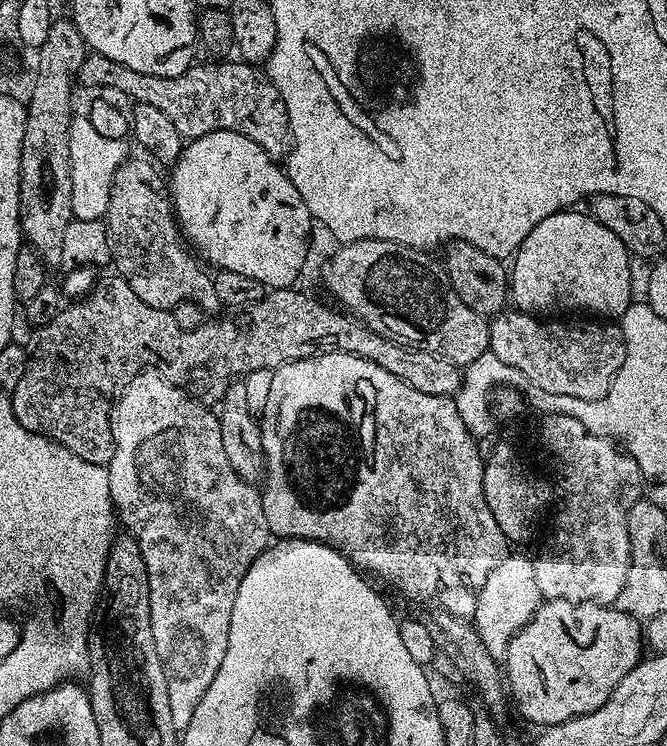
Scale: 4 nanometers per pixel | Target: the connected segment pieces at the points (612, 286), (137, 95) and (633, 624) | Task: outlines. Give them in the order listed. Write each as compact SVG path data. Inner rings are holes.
M561 210L559 212L555 212L554 214L550 214L546 218L542 218L542 222L538 222L538 226L534 226L534 230L530 230L530 234L526 234L526 238L522 242L522 246L516 253L511 257L510 260L510 300L511 303L515 305L519 311L522 312L531 312L533 314L560 314L556 312L584 312L580 314L587 314L592 318L619 318L627 308L631 306L634 302L634 296L632 296L632 263L634 263L633 257L630 255L628 251L628 247L624 245L622 242L622 238L618 238L618 234L614 234L614 230L606 230L606 226L602 226L602 222L598 222L595 218L591 216L587 211L581 210L581 212L576 212L580 210Z
M92 52L85 55L78 80L93 90L114 86L117 90L123 90L129 101L155 106L162 110L162 114L166 114L166 118L170 118L170 122L174 122L174 130L178 130L178 134L189 141L218 130L230 130L258 142L258 146L262 146L268 156L287 157L290 133L286 106L267 75L259 67L243 62L208 63L212 64L196 62L182 74L162 78L138 74L138 70L122 66L122 62L114 62L102 54Z
M544 600L540 608L514 634L506 657L506 688L511 703L532 724L561 724L575 716L590 714L610 698L610 694L642 659L642 624L635 616L606 604L571 604L568 600Z

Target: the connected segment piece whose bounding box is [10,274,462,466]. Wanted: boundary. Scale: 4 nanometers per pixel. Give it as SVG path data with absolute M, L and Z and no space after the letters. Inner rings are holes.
M101 275L85 296L65 303L54 319L31 333L33 336L26 341L28 361L25 373L17 388L10 392L14 414L26 430L37 432L40 436L49 436L86 462L106 466L112 461L116 449L112 433L114 401L124 391L124 387L149 366L155 366L164 374L176 372L175 383L185 389L189 396L195 396L201 404L209 406L215 405L226 394L233 380L247 373L267 368L275 370L284 364L321 356L327 352L366 358L376 366L382 366L382 370L390 370L394 378L406 382L421 394L455 397L460 388L462 372L454 362L433 352L407 348L390 338L382 338L382 334L370 330L347 311L337 310L331 303L323 304L322 301L299 292L299 287L296 286L273 288L261 300L246 308L224 314L228 316L209 319L202 326L198 326L198 330L182 330L182 326L174 322L169 309L146 306L146 302L142 302L142 298L138 298L138 294L130 290L130 286L120 275L111 275Z

